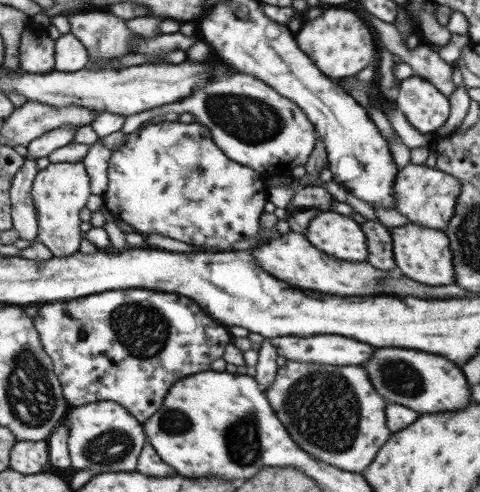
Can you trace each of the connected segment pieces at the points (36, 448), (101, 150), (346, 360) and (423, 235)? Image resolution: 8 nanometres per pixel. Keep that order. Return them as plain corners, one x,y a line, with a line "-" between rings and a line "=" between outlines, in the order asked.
16,441
10,453
10,469
24,474
42,473
48,461
47,441
=
99,138
95,144
89,146
88,153
81,161
90,178
92,195
103,196
108,189
107,168
112,149
103,146
104,138
=
277,336
270,339
280,356
292,361
318,364
364,364
373,346
344,338
344,336
=
411,223
392,227
390,234
394,240
396,266
404,272
404,276
408,276
416,282
428,284
428,286
450,286
450,284
456,283
449,238
443,230

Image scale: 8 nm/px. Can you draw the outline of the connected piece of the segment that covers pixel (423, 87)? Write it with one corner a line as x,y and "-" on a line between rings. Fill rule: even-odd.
421,76
400,81
394,95
395,106
418,132
436,135
449,117
449,98

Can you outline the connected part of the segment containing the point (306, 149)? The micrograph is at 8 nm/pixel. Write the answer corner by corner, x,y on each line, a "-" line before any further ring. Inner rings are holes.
222,63
214,64
214,70
210,70
208,84
196,90
192,96
127,116
118,132
126,136
154,116
168,112
194,114
196,122
204,126
205,131
211,135
227,158
253,168
265,176
290,175
296,167
308,163
316,147
315,126
296,103
270,88
262,80
234,72

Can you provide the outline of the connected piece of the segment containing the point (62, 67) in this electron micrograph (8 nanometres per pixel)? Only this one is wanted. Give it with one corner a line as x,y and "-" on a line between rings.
71,32
55,40
55,65
60,72
78,72
86,68
89,56
84,44

